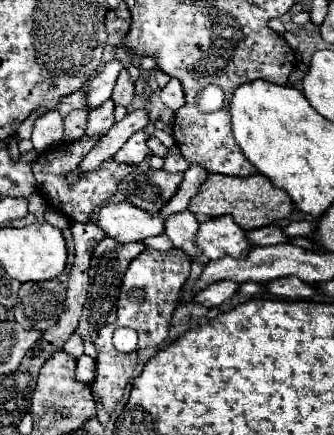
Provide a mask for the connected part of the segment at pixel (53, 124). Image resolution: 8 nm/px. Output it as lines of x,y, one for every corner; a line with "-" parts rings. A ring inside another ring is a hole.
50,110
36,120
30,140
38,152
44,152
46,148
58,146
62,142
62,134
64,134
62,116
56,110

